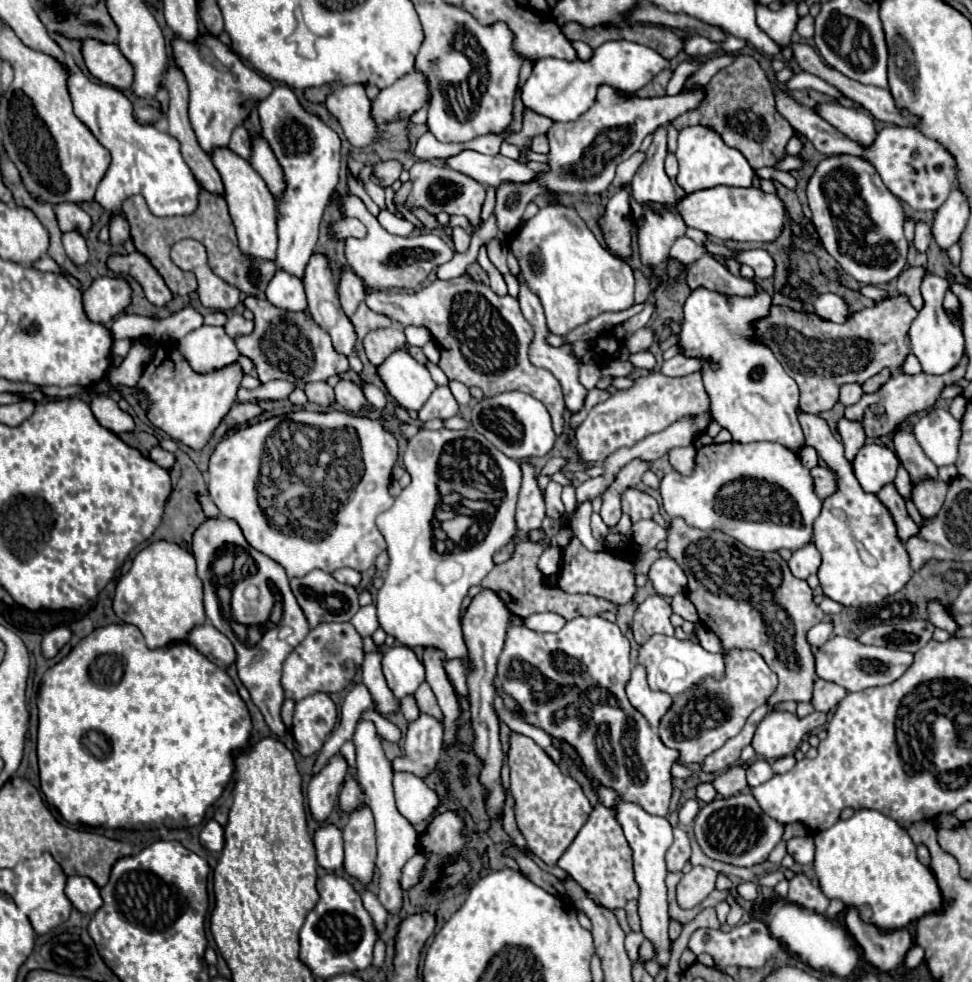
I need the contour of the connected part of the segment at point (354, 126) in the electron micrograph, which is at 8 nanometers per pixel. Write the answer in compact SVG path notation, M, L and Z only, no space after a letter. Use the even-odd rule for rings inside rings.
M348 84L326 98L326 108L338 118L352 146L368 146L376 138L376 124L370 116L370 100L362 84Z

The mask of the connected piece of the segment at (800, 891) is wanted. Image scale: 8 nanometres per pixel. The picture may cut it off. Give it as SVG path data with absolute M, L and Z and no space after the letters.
M796 874L790 880L790 892L788 892L786 900L796 902L798 906L816 910L818 914L824 914L826 908L830 906L830 898L826 898L820 888L812 886L812 882L808 880L806 874Z

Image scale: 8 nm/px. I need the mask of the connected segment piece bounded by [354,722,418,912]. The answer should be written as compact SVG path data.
M358 722L354 732L354 744L356 744L356 770L358 770L358 782L366 794L366 800L372 808L374 820L376 820L376 840L378 840L378 858L376 866L380 870L380 902L386 910L396 912L402 906L402 888L400 888L400 870L402 866L416 854L418 848L418 834L412 828L412 824L398 812L396 800L394 800L394 786L392 786L392 764L384 756L380 738L376 734L376 728L372 722Z

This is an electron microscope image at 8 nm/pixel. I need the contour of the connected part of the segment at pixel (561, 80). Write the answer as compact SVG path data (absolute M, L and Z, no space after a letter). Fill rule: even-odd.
M604 42L598 46L588 60L574 58L574 60L562 60L562 58L540 58L530 78L522 86L522 102L526 110L532 110L540 116L546 116L554 122L570 122L576 120L580 114L588 112L592 108L592 102L596 100L598 86L606 84L616 90L640 90L644 84L648 84L658 72L668 68L670 62L660 56L656 50L628 42Z

